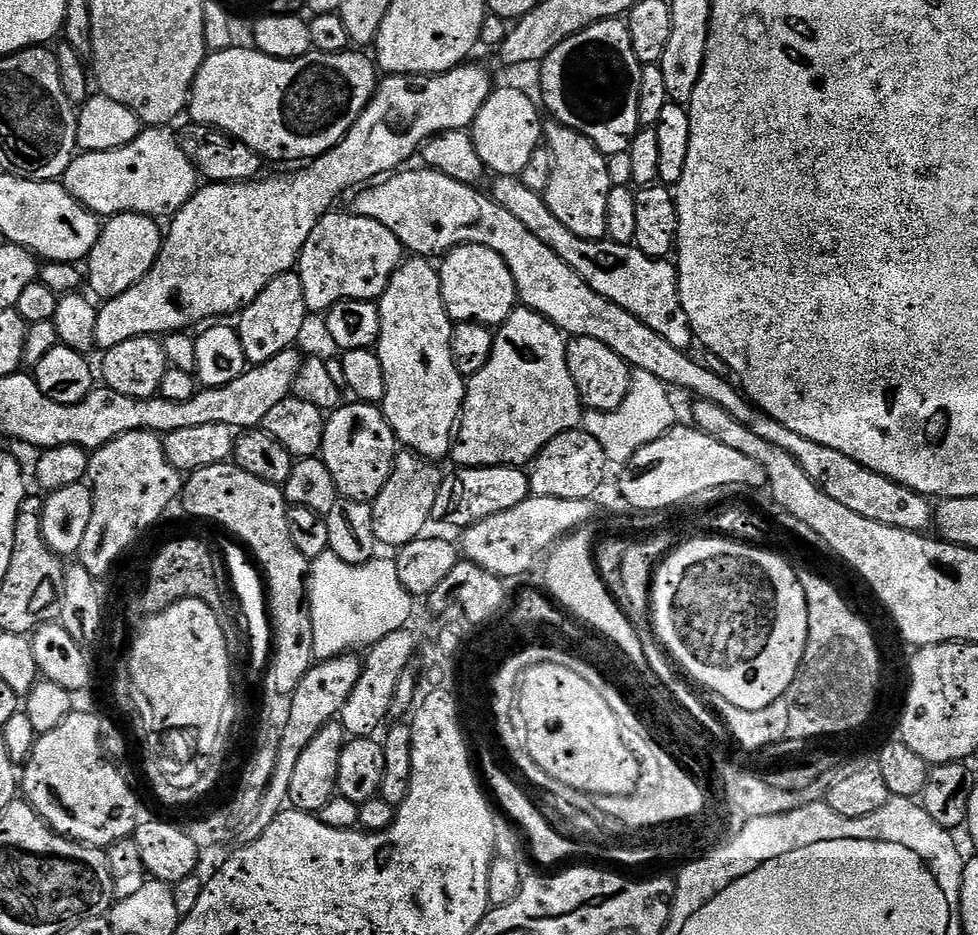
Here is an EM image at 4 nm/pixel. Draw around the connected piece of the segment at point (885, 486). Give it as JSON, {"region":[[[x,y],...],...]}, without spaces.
{"region":[[[423,166],[411,168],[397,170],[387,178],[357,191],[356,201],[350,204],[351,211],[362,218],[374,218],[382,222],[382,226],[386,226],[386,230],[390,230],[390,234],[394,234],[394,238],[398,238],[404,249],[413,257],[435,258],[434,256],[437,256],[440,258],[452,249],[462,247],[463,244],[477,244],[494,250],[504,259],[514,278],[519,303],[525,308],[542,314],[551,324],[558,326],[561,332],[569,337],[585,336],[594,338],[594,342],[606,342],[606,346],[610,346],[614,354],[621,356],[628,363],[629,368],[646,370],[646,374],[654,374],[654,378],[667,384],[669,389],[681,388],[684,392],[693,392],[693,397],[722,406],[734,418],[738,418],[738,422],[754,430],[754,434],[766,438],[766,442],[771,442],[774,446],[789,452],[802,466],[802,470],[806,470],[806,478],[810,478],[825,494],[834,498],[834,502],[846,506],[846,510],[854,510],[854,514],[862,514],[862,518],[870,518],[870,522],[878,522],[882,526],[894,526],[898,530],[907,532],[924,534],[933,527],[934,504],[929,497],[920,496],[914,490],[882,474],[874,474],[874,470],[866,470],[866,466],[854,462],[854,458],[846,458],[846,454],[838,450],[830,450],[830,446],[822,446],[818,442],[810,442],[810,438],[802,438],[802,434],[790,430],[790,426],[782,426],[782,422],[775,420],[770,413],[757,408],[747,395],[737,385],[736,389],[726,377],[719,376],[714,369],[707,368],[704,364],[699,364],[694,357],[688,356],[692,354],[685,349],[670,346],[670,342],[666,342],[662,334],[654,334],[654,330],[650,330],[646,322],[638,322],[638,318],[634,318],[630,310],[622,310],[622,306],[614,306],[614,302],[590,290],[590,286],[586,286],[586,282],[582,282],[582,278],[578,278],[578,274],[574,274],[574,270],[566,266],[566,262],[562,262],[562,258],[558,258],[558,254],[554,254],[554,250],[550,250],[546,242],[538,242],[538,238],[534,238],[534,234],[530,234],[530,230],[526,230],[526,226],[522,226],[522,222],[518,222],[518,218],[514,218],[510,210],[498,206],[498,202],[493,200],[491,195],[484,193],[483,196],[482,193],[476,192],[480,190],[473,185],[458,182],[446,174],[435,172],[433,168]]]}

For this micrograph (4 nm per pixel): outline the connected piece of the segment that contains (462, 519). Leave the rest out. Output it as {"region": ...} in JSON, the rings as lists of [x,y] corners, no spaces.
{"region":[[[503,464],[502,466],[482,466],[481,468],[455,469],[453,476],[445,475],[440,482],[438,498],[434,502],[432,520],[441,520],[452,528],[463,530],[502,514],[502,510],[514,510],[520,502],[528,499],[528,472],[523,467]]]}

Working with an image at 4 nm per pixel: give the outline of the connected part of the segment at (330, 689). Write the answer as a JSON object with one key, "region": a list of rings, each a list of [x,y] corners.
{"region":[[[345,654],[335,656],[332,660],[313,663],[306,678],[302,678],[302,682],[298,684],[298,690],[294,690],[292,699],[286,705],[288,721],[285,722],[284,728],[279,729],[280,745],[278,758],[274,762],[274,774],[270,778],[267,790],[264,791],[264,797],[256,815],[243,825],[243,828],[245,827],[244,838],[242,838],[244,844],[253,844],[258,838],[262,838],[262,834],[266,834],[266,826],[270,826],[270,822],[274,822],[274,818],[278,818],[280,813],[285,811],[290,794],[290,781],[302,750],[310,746],[310,742],[317,737],[318,730],[322,730],[322,726],[333,723],[339,717],[354,686],[358,686],[358,678],[363,669],[359,655]]]}

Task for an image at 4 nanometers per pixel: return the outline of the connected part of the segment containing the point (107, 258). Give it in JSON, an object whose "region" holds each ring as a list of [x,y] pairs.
{"region":[[[121,212],[101,227],[98,242],[86,258],[86,284],[87,287],[88,284],[92,287],[93,297],[100,296],[99,299],[105,301],[121,296],[154,267],[160,256],[162,243],[162,228],[156,224],[159,223],[151,216],[143,216],[137,212]]]}

